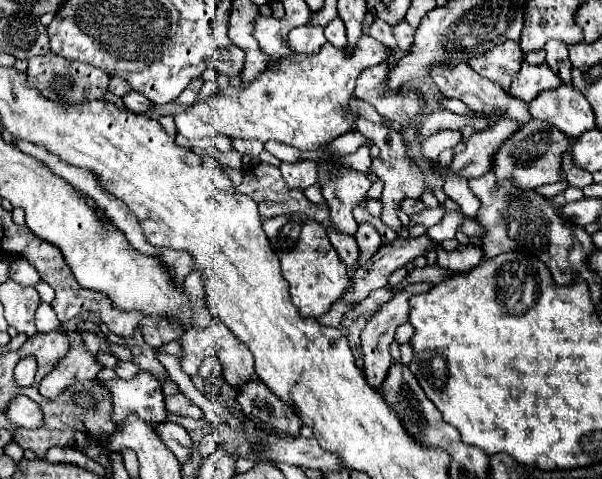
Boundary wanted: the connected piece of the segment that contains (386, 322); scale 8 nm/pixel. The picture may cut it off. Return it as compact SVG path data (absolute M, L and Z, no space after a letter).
M413 283L409 287L405 287L403 291L399 291L389 303L385 303L365 325L363 333L361 333L361 347L363 347L363 373L365 373L365 381L379 391L381 383L387 377L387 371L391 367L391 353L389 353L389 345L395 339L395 329L397 325L403 325L409 321L409 299L411 295L417 293L425 293L429 291L433 285L431 283Z

